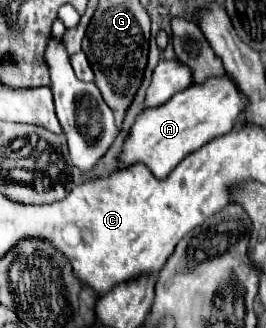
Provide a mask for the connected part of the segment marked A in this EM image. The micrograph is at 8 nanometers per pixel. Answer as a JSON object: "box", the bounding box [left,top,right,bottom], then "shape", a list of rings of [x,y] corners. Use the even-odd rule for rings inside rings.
{"box":[120,76,246,178],"shape":[[[228,76],[208,78],[202,84],[192,84],[188,90],[172,96],[166,104],[146,108],[134,122],[130,136],[124,142],[120,164],[144,162],[156,178],[166,178],[184,156],[192,154],[212,138],[228,134],[246,108],[246,96]]]}

